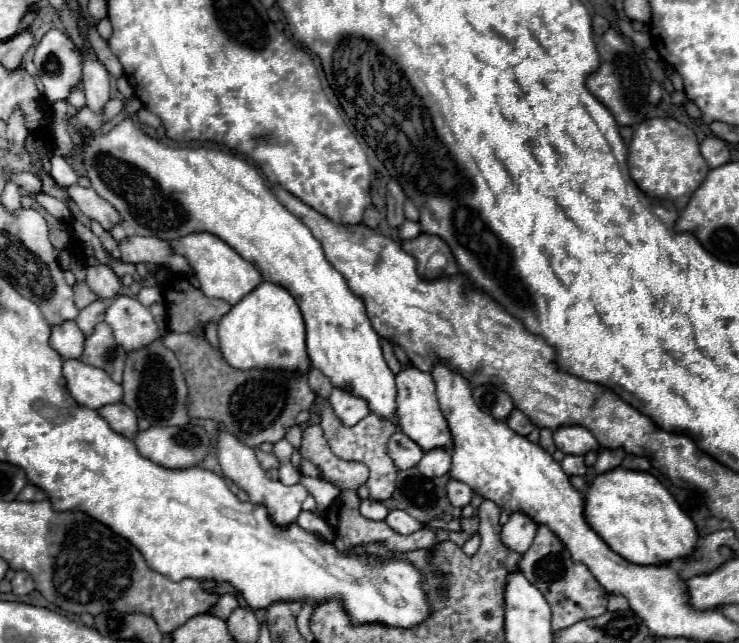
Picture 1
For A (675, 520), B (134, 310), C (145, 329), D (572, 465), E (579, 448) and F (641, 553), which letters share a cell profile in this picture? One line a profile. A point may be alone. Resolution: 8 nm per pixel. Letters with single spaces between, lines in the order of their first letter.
A F
B C
D
E

